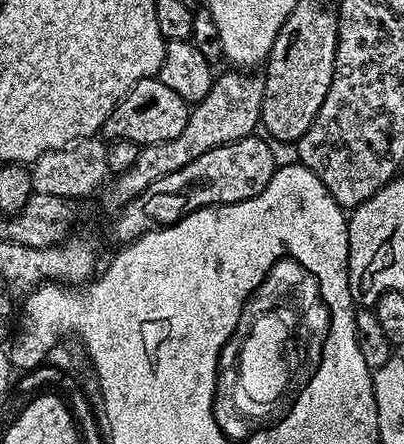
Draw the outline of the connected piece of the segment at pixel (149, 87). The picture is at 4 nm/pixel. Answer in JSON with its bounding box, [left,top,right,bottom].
[102,78,190,146]

